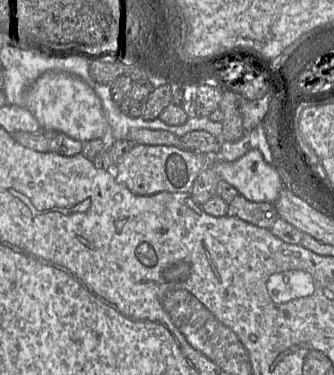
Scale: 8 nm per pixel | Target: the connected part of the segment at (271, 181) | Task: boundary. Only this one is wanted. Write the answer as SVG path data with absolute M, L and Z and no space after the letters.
M258 150L248 151L234 162L214 158L210 168L213 169L220 180L232 185L239 192L239 195L249 201L275 203L283 189L283 183L277 170L264 161L262 154Z

